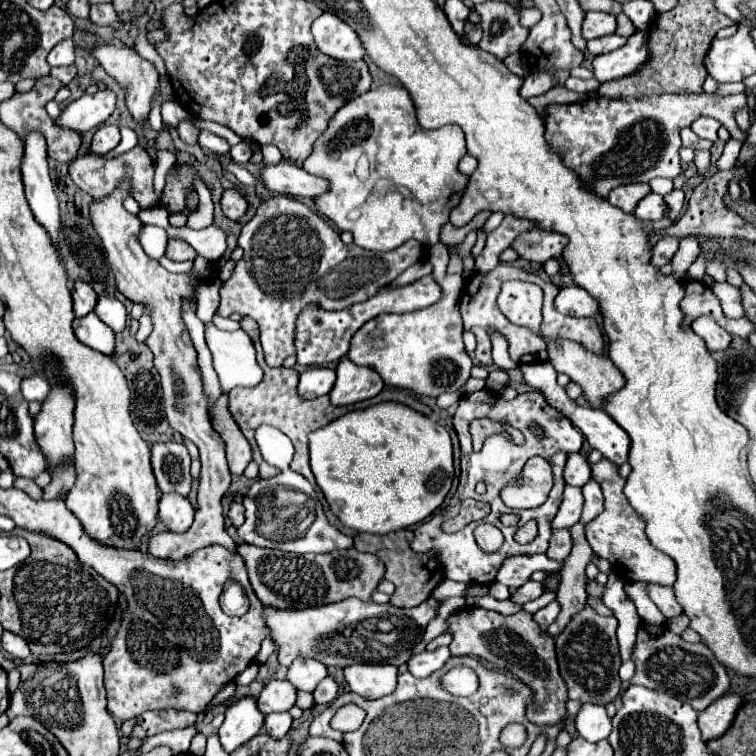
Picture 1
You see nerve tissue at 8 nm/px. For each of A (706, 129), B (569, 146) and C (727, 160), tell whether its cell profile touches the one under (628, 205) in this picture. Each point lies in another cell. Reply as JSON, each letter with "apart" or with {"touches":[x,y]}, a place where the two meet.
{"A":"apart","B":{"touches":[625,183]},"C":"apart"}

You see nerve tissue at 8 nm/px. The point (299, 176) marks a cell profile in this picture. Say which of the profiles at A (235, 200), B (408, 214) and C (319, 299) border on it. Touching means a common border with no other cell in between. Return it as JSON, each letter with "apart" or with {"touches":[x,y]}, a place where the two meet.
{"A":"apart","B":{"touches":[320,176]},"C":{"touches":[289,195]}}

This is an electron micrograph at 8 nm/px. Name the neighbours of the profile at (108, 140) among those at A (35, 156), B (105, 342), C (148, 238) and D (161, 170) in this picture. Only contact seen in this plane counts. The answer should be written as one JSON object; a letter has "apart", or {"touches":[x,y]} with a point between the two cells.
{"A":"apart","B":"apart","C":"apart","D":"apart"}

